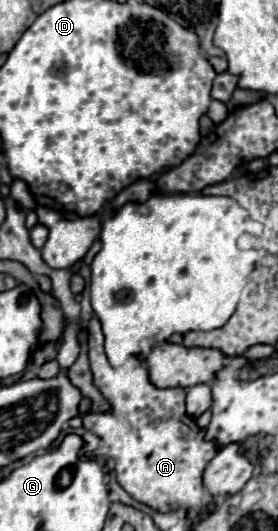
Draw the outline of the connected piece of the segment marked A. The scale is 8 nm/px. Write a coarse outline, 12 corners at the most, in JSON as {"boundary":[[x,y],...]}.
{"boundary":[[88,322],[94,386],[110,412],[84,428],[118,484],[160,512],[198,508],[216,456],[186,390],[146,362],[112,368]]}

